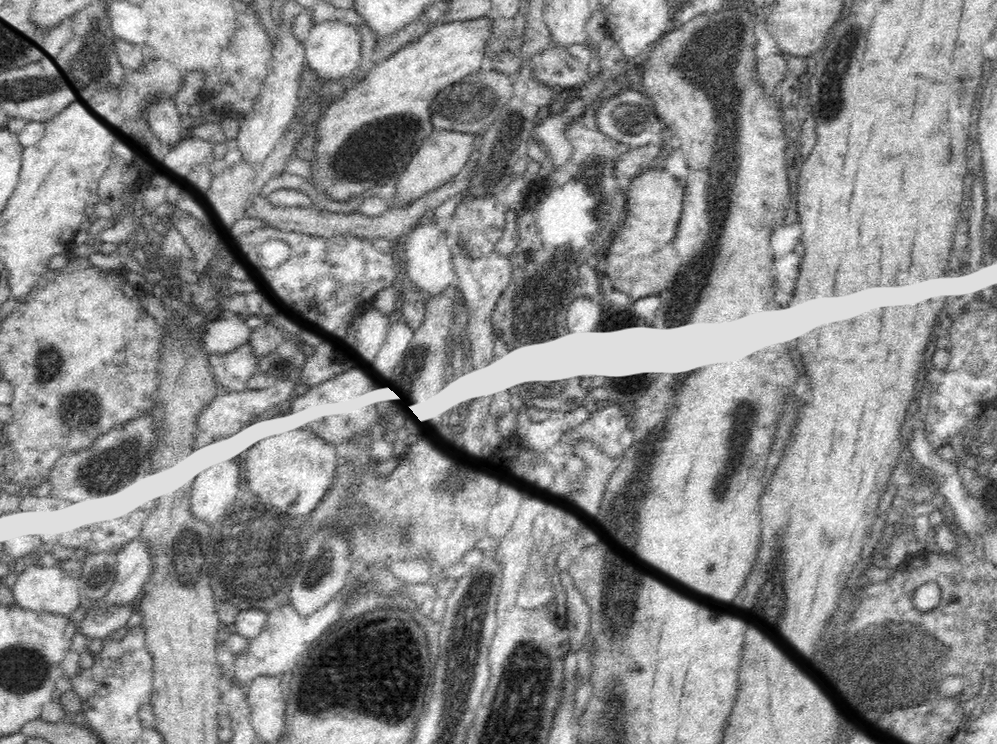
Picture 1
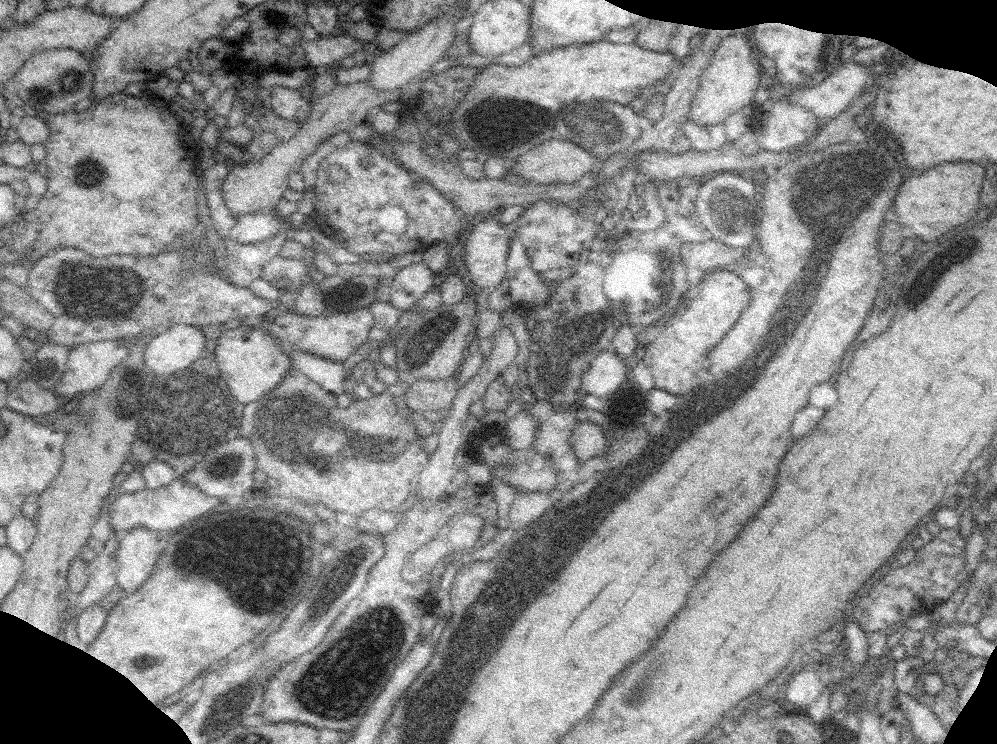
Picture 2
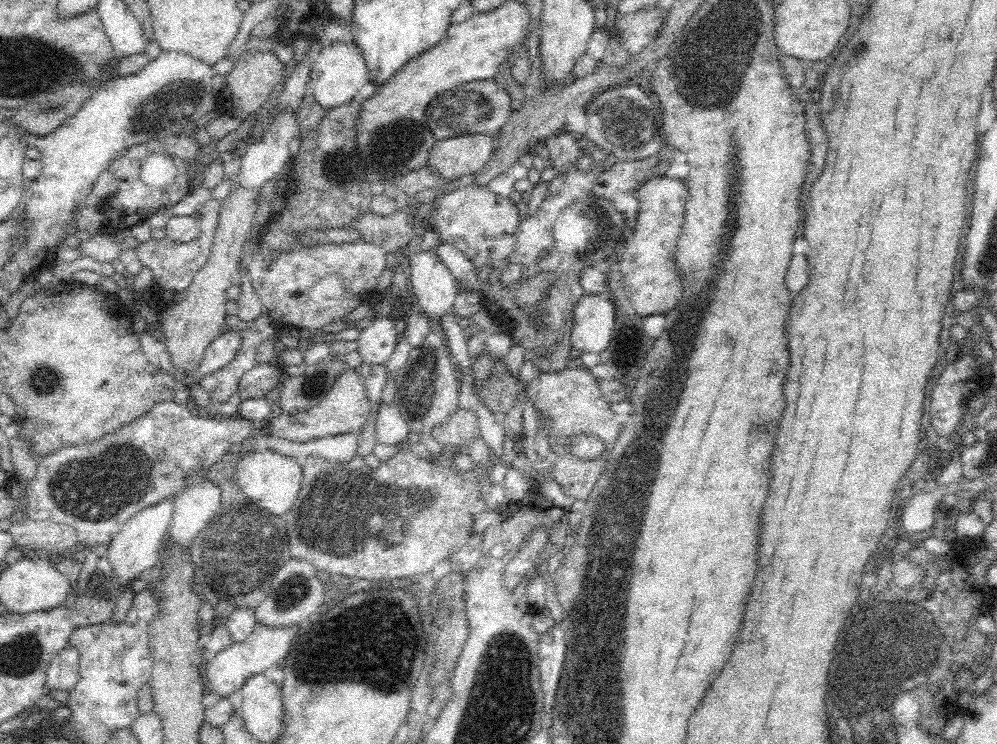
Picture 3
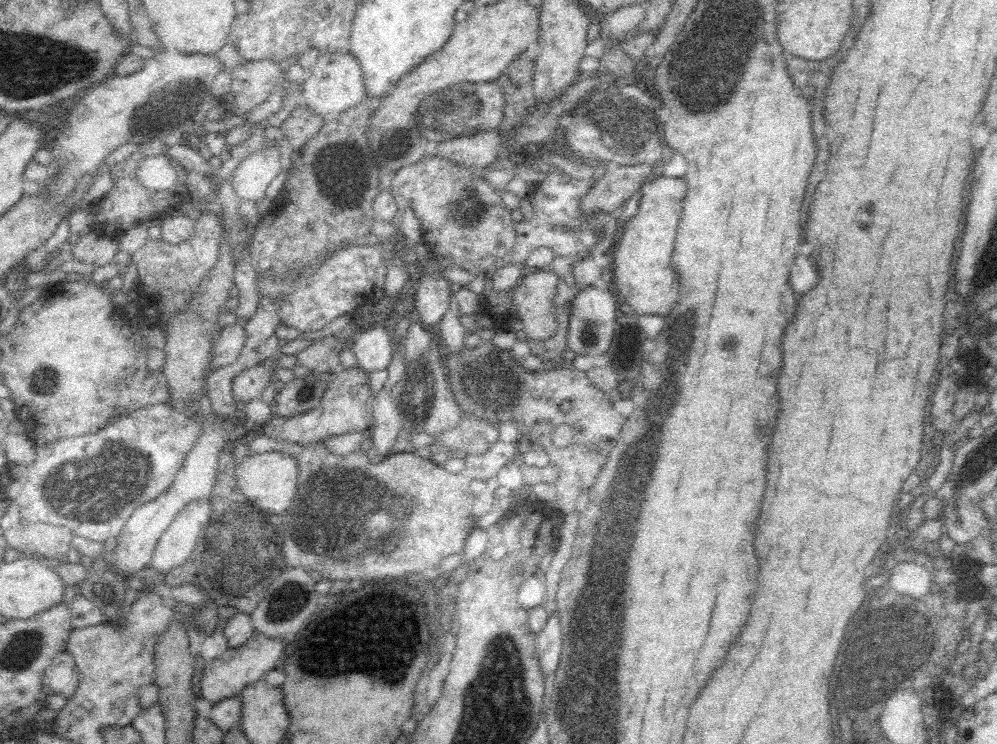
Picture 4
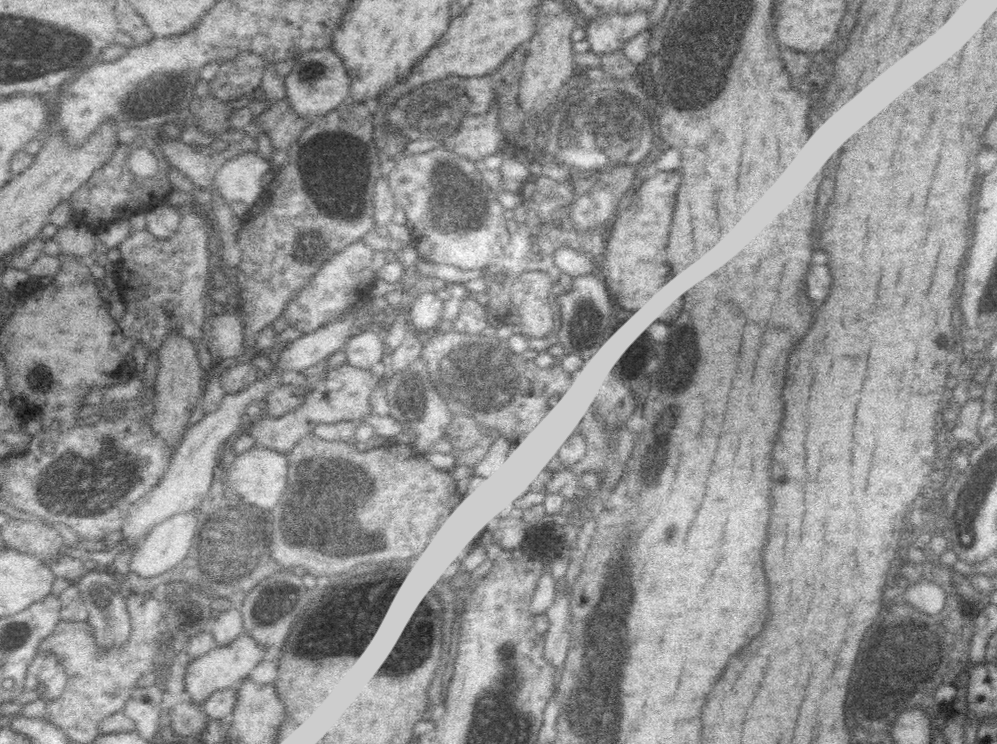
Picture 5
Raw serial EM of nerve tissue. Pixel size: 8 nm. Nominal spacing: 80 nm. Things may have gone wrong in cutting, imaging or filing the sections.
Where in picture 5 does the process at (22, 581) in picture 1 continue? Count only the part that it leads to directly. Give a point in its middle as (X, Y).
(11, 581)

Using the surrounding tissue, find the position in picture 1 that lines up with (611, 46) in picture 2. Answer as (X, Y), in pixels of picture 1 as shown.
(440, 26)

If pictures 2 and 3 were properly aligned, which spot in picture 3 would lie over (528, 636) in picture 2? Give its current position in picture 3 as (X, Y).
(645, 593)

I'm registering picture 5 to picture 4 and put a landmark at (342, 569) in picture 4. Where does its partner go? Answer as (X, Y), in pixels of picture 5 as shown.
(334, 561)

